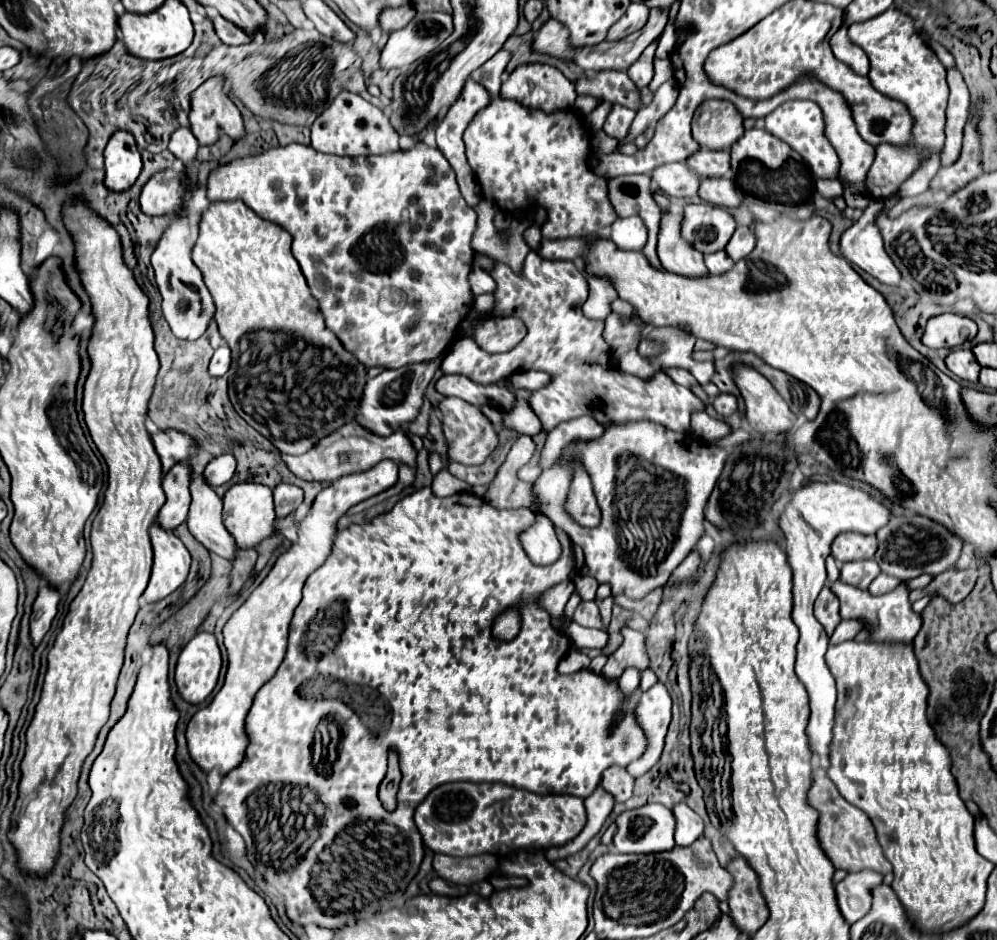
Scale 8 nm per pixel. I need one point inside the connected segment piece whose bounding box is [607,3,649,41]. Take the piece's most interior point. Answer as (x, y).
(634, 18)

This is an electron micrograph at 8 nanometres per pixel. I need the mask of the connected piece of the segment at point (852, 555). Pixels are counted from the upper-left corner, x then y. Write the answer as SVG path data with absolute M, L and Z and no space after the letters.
M841 533L831 545L831 555L841 563L871 559L875 551L877 551L877 537L863 533Z

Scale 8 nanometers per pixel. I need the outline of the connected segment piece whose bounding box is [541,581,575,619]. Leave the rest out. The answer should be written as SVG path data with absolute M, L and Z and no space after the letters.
M567 581L567 583L559 583L559 587L551 587L551 591L547 591L547 595L541 597L541 605L547 607L547 611L551 613L553 619L563 615L563 607L569 601L573 589L575 589L575 585L571 581Z

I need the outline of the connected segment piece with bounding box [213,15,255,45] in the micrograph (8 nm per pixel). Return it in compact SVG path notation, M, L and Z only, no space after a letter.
M217 15L213 17L213 23L215 23L215 31L219 35L219 39L225 43L225 45L243 45L243 43L251 43L255 35L249 35L245 33L239 25L231 23L229 19Z

